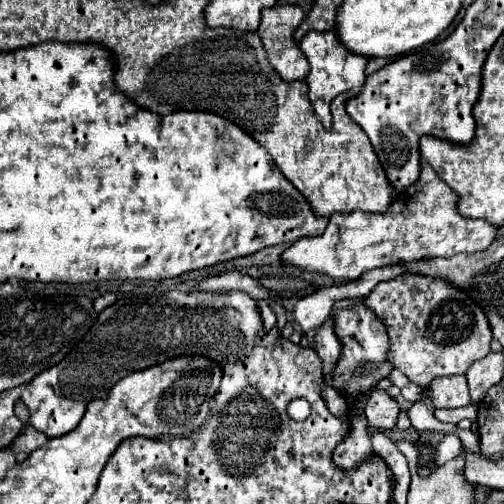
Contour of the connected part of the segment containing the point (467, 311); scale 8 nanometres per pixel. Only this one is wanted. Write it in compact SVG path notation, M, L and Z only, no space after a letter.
M400 275L400 279L390 279L388 283L376 285L370 295L366 295L360 303L372 309L374 315L378 315L378 319L384 323L390 341L388 359L394 369L402 371L414 385L422 389L428 389L432 379L436 377L466 373L476 359L482 359L490 353L492 331L484 311L462 291L454 289L448 281L430 279L422 275Z

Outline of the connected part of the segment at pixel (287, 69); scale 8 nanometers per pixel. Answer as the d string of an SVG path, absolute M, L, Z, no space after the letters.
M276 3L274 7L266 7L262 11L262 23L258 27L258 37L266 49L266 59L268 63L278 71L278 75L290 83L290 81L302 81L308 75L308 61L304 57L304 53L300 51L298 43L294 41L294 31L300 25L300 21L304 19L304 9L302 7L292 7L286 3Z

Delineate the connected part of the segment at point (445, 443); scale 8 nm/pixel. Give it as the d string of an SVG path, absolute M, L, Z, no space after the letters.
M446 435L446 437L434 447L434 449L436 449L436 459L434 459L430 465L420 467L420 469L418 469L418 475L420 475L420 477L430 475L436 467L440 467L440 465L444 465L446 461L454 459L454 457L460 453L460 447L462 447L462 443L460 443L460 439L458 439L456 435Z

